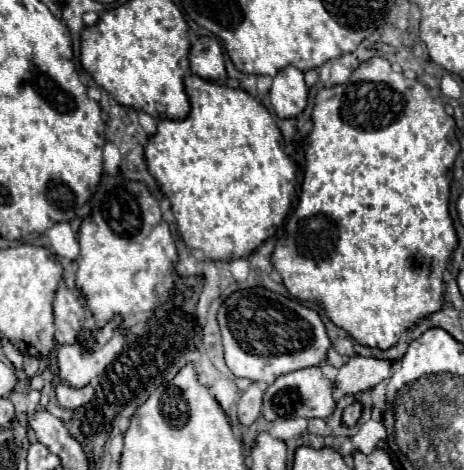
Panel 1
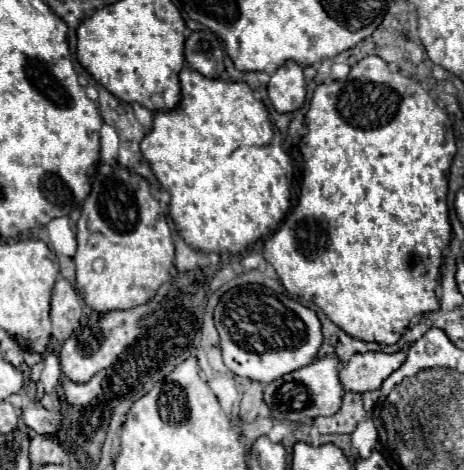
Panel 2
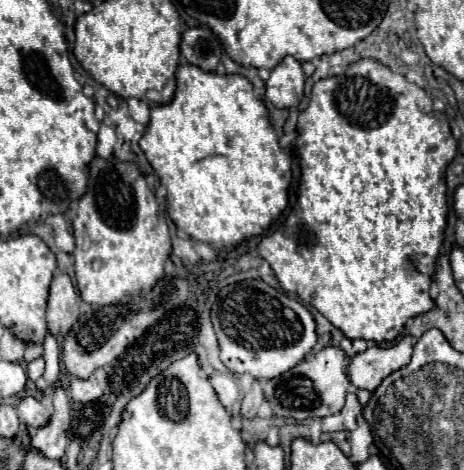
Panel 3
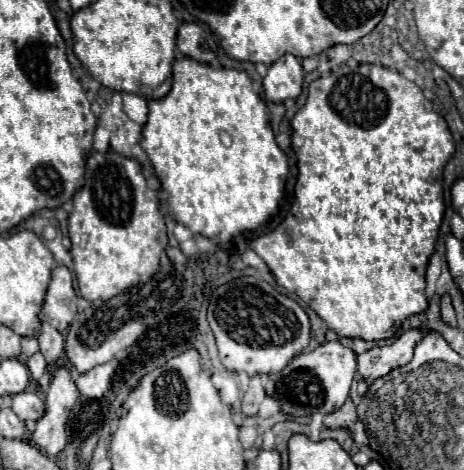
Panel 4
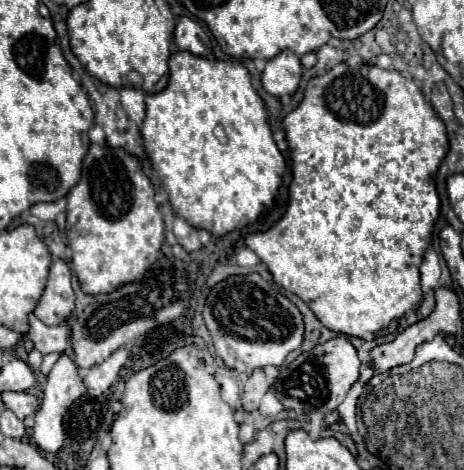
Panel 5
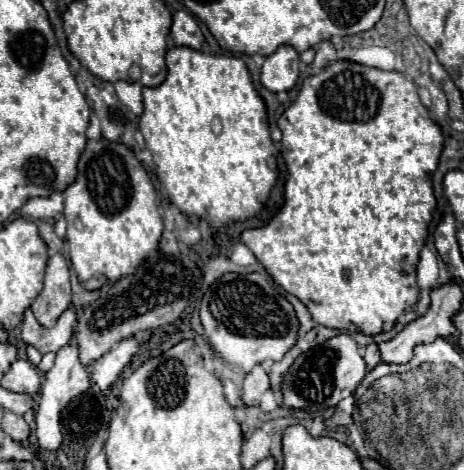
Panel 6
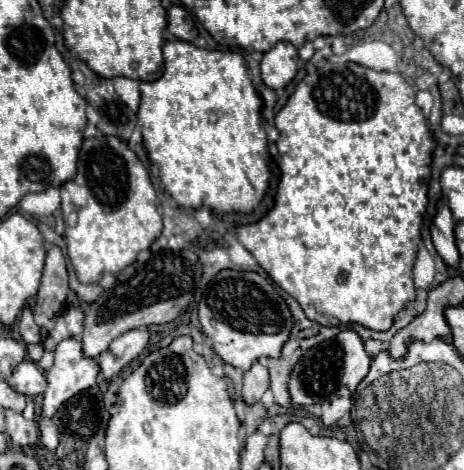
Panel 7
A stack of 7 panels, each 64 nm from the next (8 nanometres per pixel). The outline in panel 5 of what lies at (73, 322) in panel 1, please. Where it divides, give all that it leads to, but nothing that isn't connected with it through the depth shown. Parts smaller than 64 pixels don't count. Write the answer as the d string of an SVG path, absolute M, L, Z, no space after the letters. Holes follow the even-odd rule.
M54 260L46 290L34 310L34 314L48 326L66 322L74 312L74 290L70 284L70 268L64 260Z

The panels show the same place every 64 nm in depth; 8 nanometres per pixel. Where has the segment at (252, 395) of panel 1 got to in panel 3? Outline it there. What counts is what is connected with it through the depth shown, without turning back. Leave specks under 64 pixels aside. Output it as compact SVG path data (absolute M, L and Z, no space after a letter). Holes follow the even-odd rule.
M254 382L252 388L250 388L250 392L242 400L242 416L244 418L256 418L256 412L260 408L262 400L264 400L262 386L260 386L260 382Z

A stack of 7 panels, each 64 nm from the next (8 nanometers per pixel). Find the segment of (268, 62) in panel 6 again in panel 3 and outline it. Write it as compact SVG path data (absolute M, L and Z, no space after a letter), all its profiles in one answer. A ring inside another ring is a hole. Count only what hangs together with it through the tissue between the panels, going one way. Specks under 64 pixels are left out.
M286 56L272 72L266 82L266 96L276 108L292 108L304 96L304 72L296 58Z

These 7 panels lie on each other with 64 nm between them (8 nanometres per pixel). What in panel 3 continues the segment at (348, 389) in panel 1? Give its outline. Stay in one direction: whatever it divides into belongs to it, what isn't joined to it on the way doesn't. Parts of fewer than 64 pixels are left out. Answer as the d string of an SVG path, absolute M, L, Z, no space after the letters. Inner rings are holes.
M406 336L392 348L368 348L366 352L350 358L346 376L352 386L374 392L380 380L384 380L384 376L392 374L394 370L406 366L410 356L412 356L412 338Z

